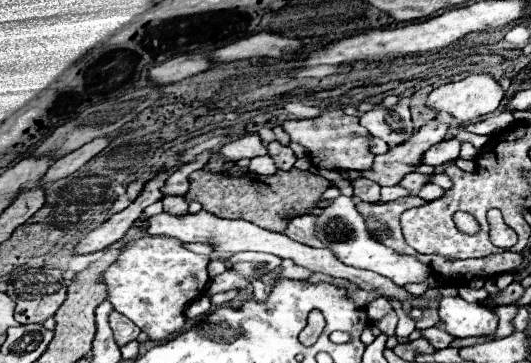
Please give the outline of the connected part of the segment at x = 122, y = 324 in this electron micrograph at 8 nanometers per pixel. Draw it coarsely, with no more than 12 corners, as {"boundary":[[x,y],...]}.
{"boundary":[[110,312],[108,324],[118,346],[136,340],[140,330],[122,314]]}

